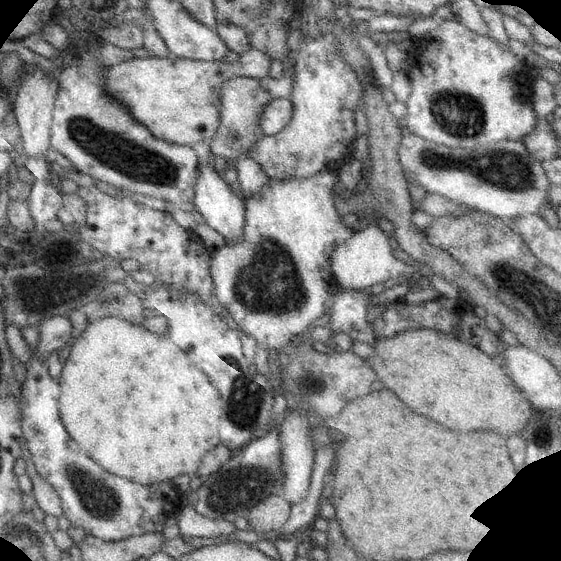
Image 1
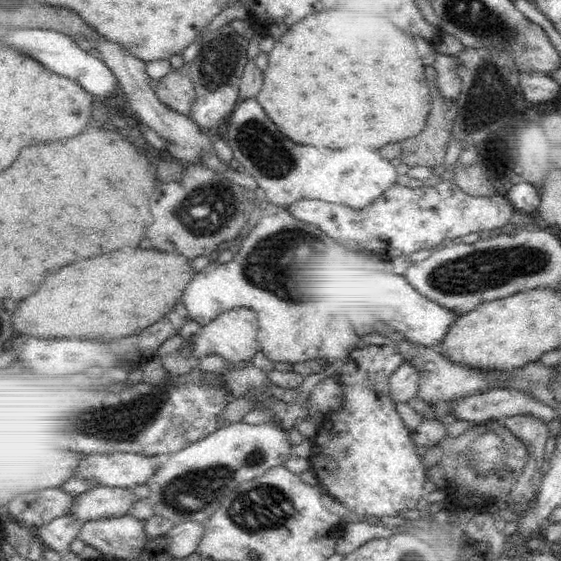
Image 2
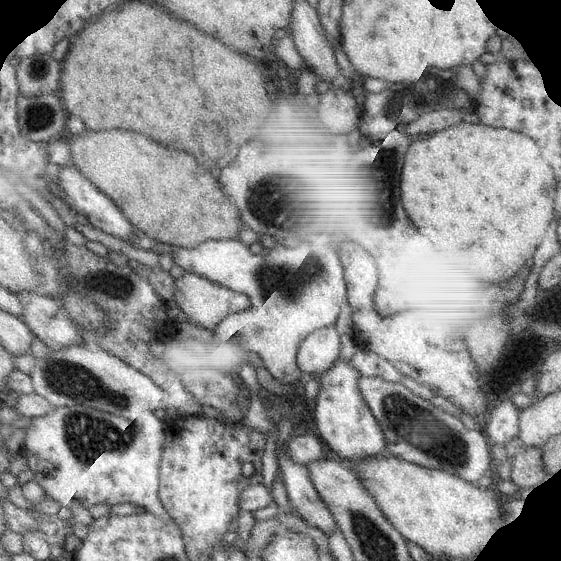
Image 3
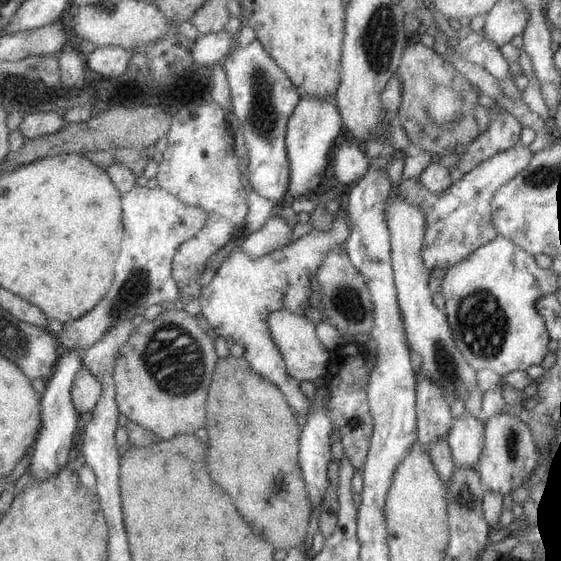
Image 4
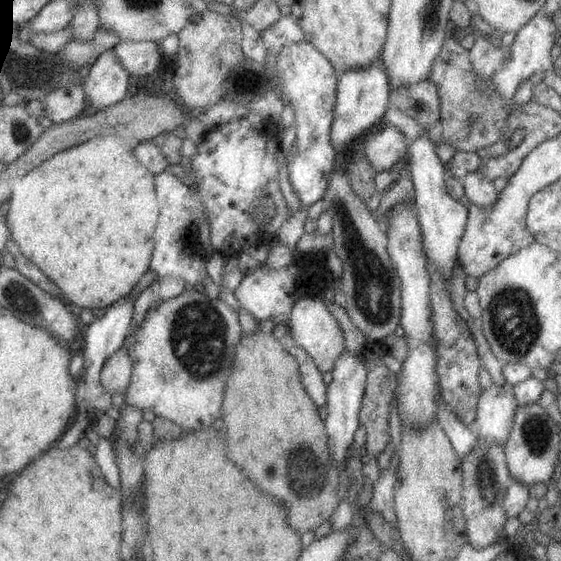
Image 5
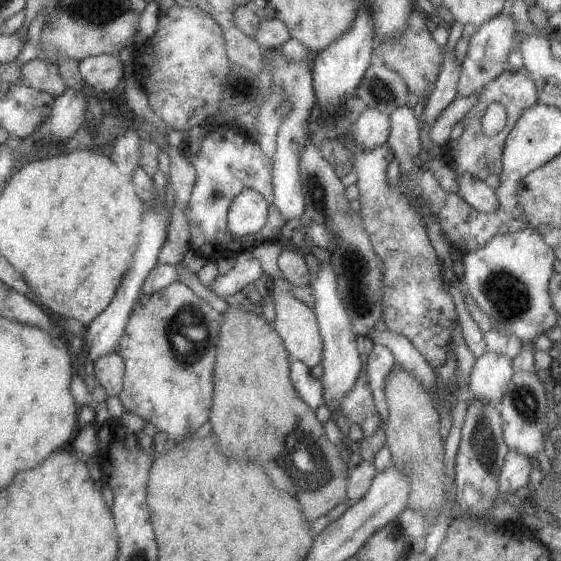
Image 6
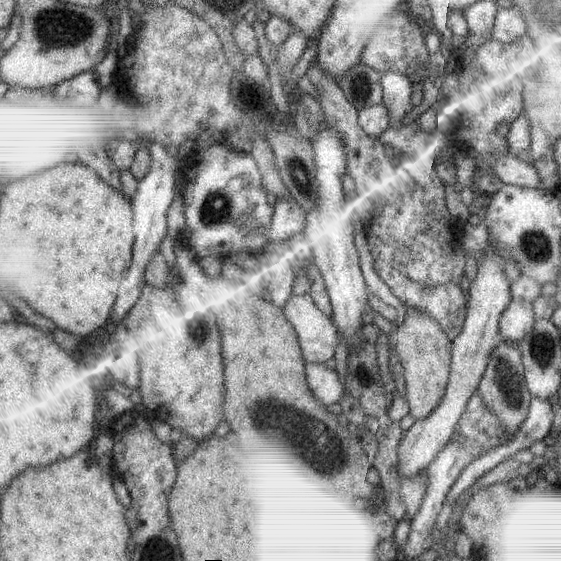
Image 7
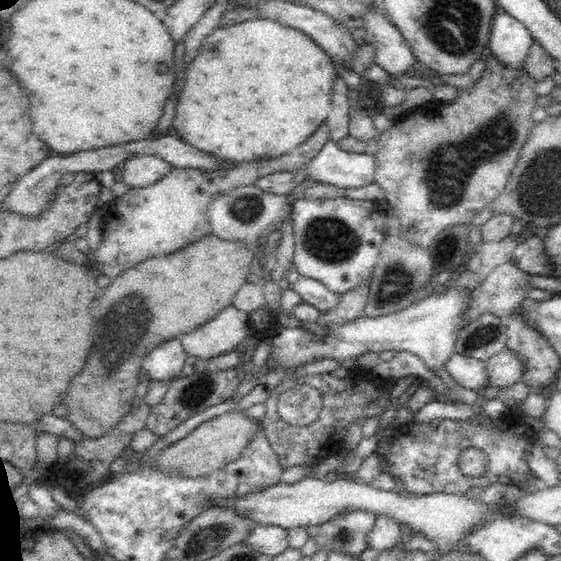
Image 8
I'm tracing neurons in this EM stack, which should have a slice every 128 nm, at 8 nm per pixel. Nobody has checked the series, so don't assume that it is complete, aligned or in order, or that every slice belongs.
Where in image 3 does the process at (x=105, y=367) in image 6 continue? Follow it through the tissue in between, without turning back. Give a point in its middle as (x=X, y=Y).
(x=336, y=114)

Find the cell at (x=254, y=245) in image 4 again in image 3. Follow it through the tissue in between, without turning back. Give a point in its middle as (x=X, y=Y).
(x=318, y=351)

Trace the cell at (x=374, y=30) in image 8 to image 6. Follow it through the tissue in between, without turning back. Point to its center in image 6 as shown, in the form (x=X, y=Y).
(x=102, y=73)

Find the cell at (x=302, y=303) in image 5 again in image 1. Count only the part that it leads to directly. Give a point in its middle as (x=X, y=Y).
(x=366, y=258)

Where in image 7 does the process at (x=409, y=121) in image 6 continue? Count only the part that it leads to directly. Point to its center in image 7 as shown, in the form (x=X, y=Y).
(x=398, y=89)

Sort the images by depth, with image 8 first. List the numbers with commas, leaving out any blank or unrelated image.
8, 7, 6, 5, 4, 3, 2, 1

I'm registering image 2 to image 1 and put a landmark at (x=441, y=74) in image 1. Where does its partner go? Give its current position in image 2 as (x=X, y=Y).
(x=290, y=538)

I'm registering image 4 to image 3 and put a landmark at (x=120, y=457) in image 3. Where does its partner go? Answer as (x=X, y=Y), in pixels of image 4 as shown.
(x=497, y=294)

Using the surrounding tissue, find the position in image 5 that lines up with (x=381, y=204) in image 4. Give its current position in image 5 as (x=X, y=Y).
(x=418, y=203)

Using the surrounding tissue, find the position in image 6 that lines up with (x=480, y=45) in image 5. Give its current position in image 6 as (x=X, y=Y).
(x=453, y=33)

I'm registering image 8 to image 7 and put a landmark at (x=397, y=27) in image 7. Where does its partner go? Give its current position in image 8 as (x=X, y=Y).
(x=547, y=363)

